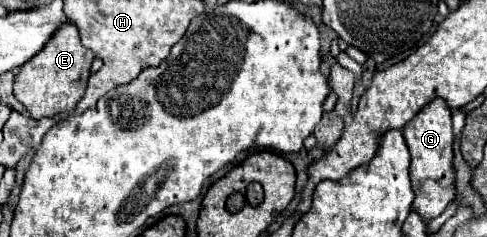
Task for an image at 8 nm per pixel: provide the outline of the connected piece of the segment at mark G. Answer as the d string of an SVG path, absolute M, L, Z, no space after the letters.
M441 98L429 102L405 128L405 142L411 152L411 186L415 192L413 210L421 214L423 220L439 216L447 204L455 198L453 186L453 124L451 108Z

